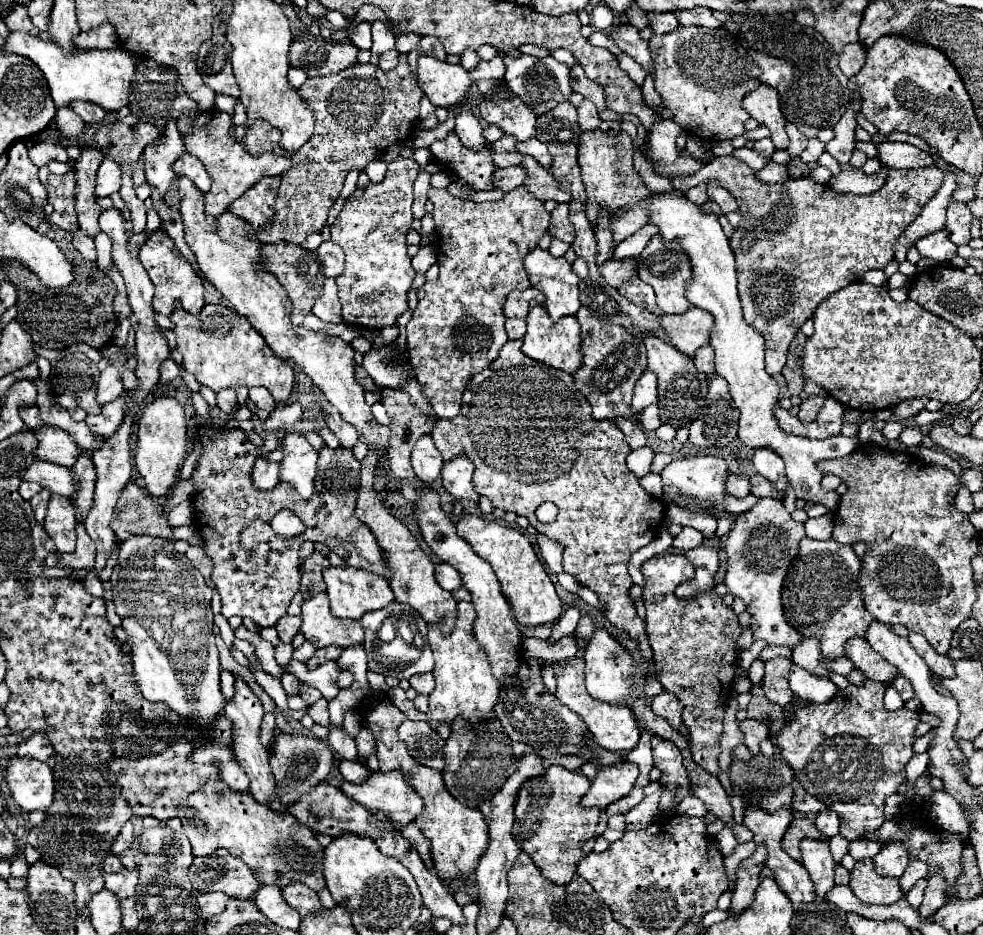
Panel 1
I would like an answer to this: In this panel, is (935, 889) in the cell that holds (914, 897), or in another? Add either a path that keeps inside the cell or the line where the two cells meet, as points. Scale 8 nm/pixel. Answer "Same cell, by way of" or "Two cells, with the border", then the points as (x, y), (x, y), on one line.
Two cells, with the border (918, 910), (918, 907), (920, 907), (920, 905), (922, 904), (924, 893), (928, 886), (927, 879)

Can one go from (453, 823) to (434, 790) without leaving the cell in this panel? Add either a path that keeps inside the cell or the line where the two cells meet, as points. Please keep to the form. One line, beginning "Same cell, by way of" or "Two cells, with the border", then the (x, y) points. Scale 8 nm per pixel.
Same cell, by way of (433, 814), (430, 798)

